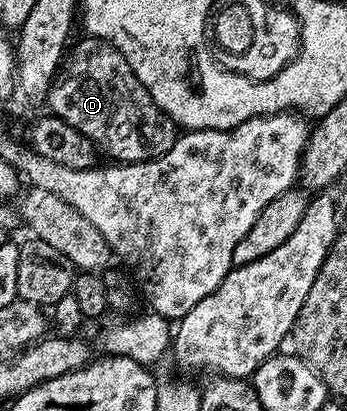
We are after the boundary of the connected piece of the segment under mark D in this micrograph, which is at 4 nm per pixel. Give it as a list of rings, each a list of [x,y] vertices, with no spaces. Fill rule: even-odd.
[[[77,38],[71,44],[56,78],[53,79],[46,100],[47,110],[66,121],[66,125],[78,129],[78,133],[85,135],[103,154],[105,151],[112,158],[109,160],[119,161],[121,164],[144,163],[147,159],[156,159],[166,153],[178,137],[176,122],[152,100],[142,81],[138,81],[134,69],[130,69],[126,57],[122,57],[122,53],[118,53],[114,45],[101,39],[83,38]]]

